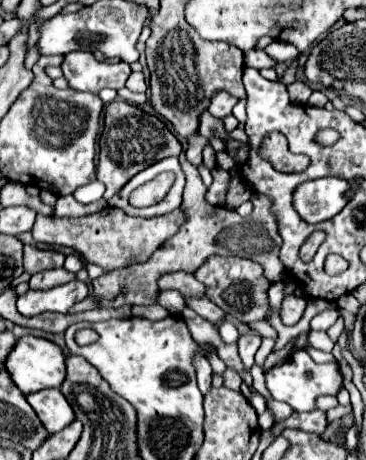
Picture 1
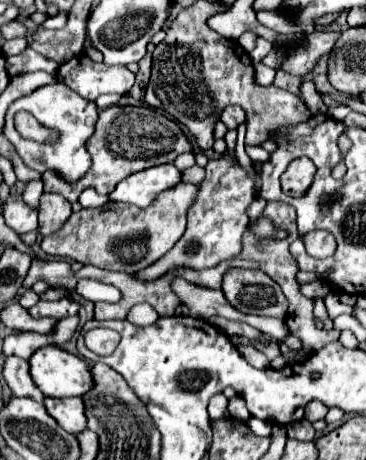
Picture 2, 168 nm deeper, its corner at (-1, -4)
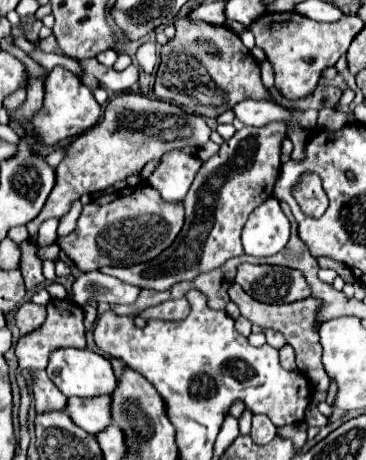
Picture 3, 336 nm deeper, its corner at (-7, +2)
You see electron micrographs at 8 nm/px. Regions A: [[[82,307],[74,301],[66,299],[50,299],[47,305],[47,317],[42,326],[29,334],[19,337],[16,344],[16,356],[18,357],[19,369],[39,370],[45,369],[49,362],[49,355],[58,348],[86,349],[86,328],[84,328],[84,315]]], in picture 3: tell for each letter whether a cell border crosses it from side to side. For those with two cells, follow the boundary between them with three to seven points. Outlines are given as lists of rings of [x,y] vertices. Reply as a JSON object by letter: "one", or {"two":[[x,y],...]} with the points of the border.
{"A":"one"}

